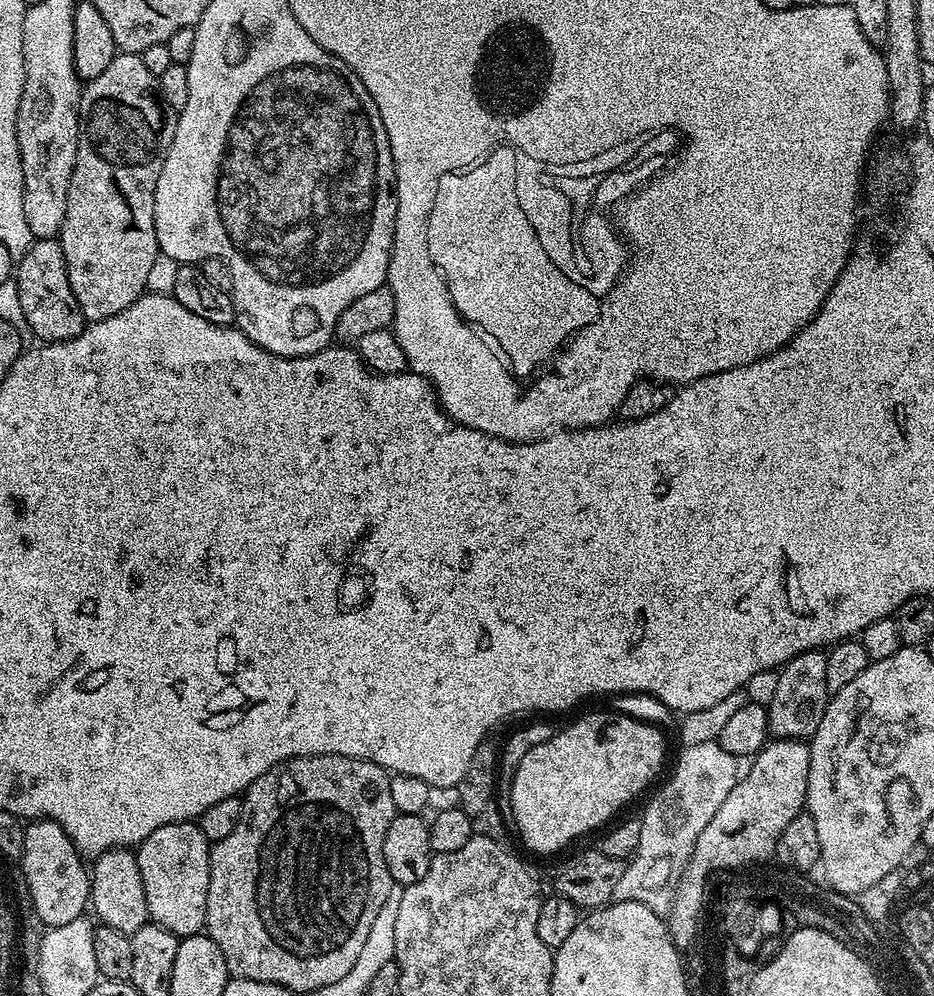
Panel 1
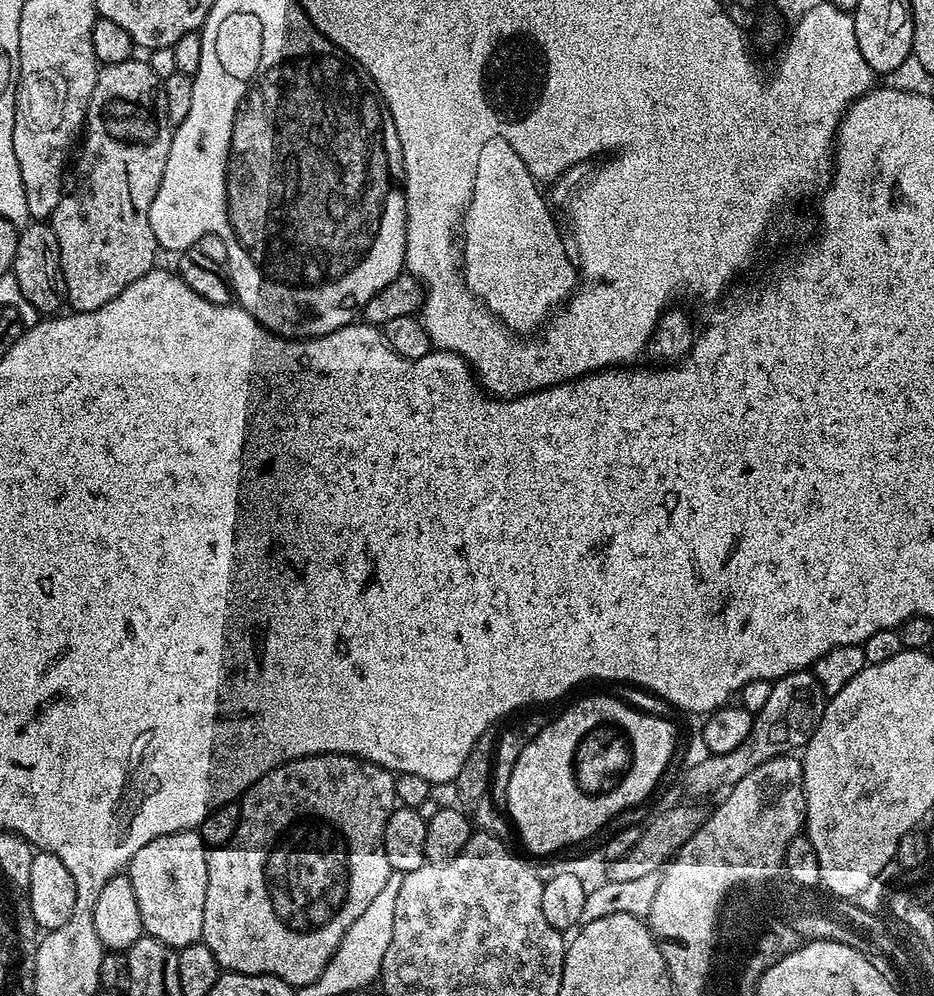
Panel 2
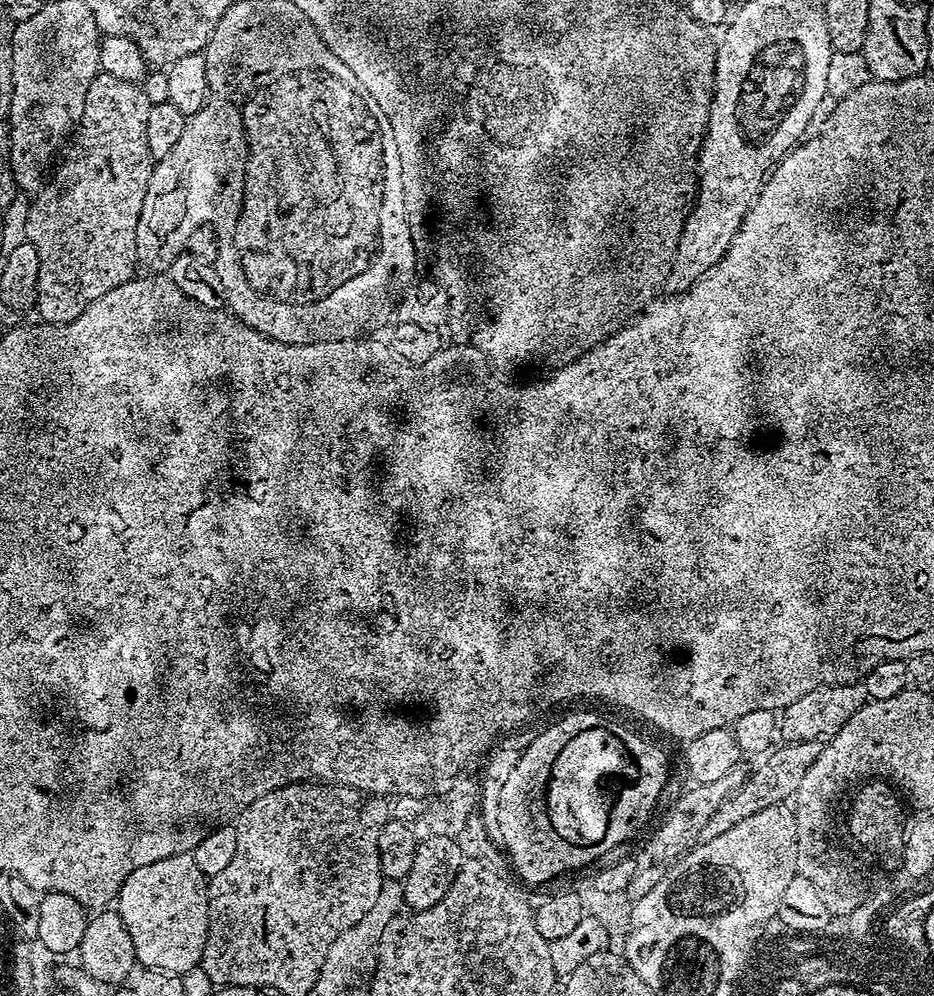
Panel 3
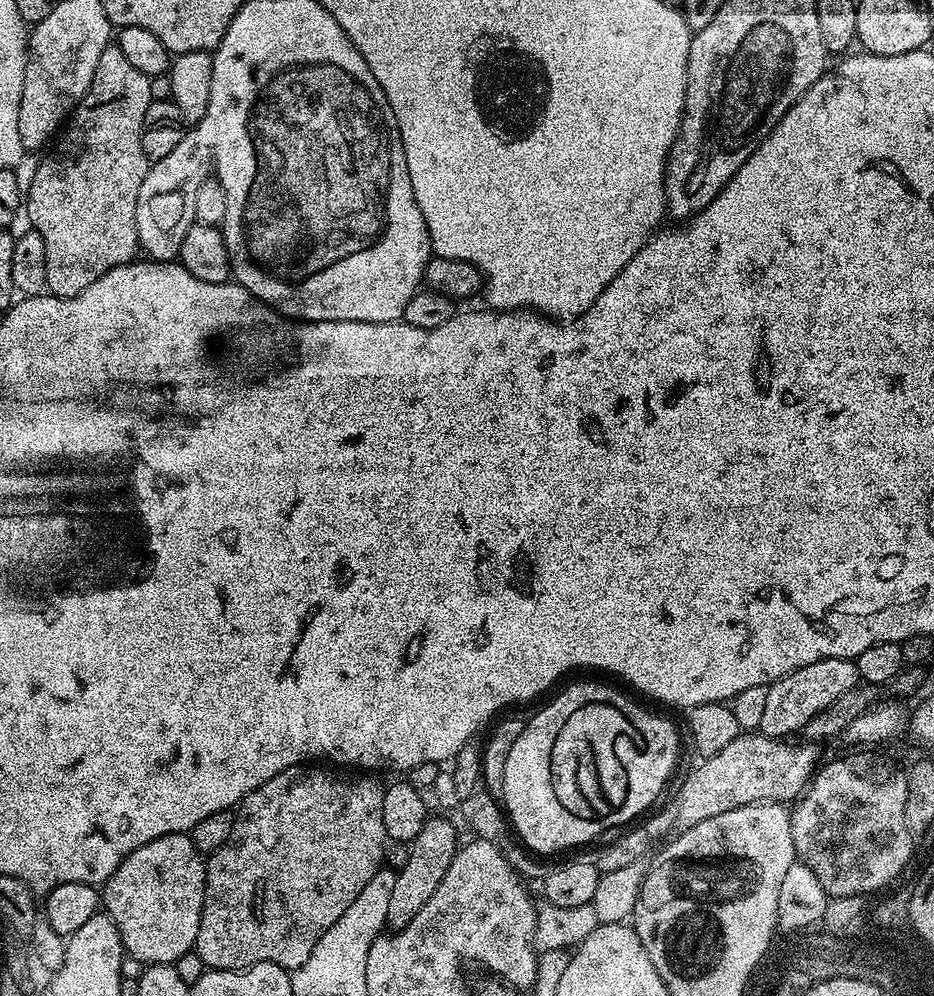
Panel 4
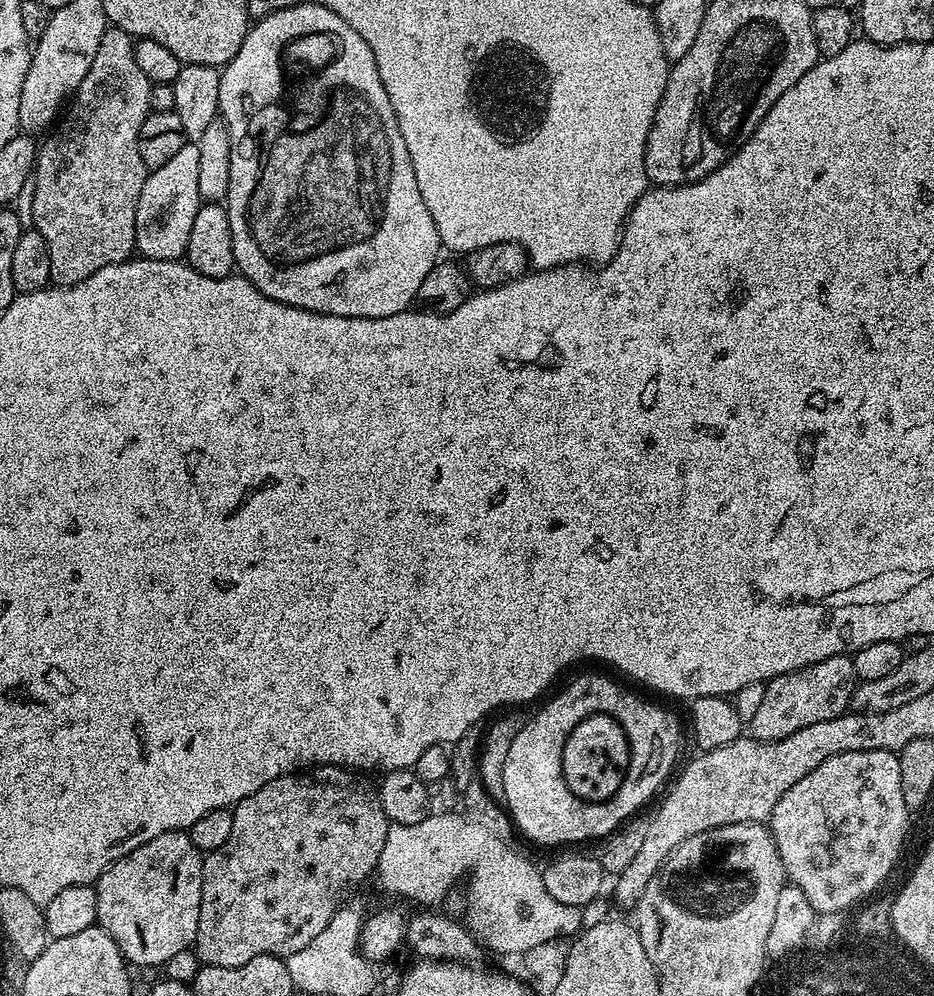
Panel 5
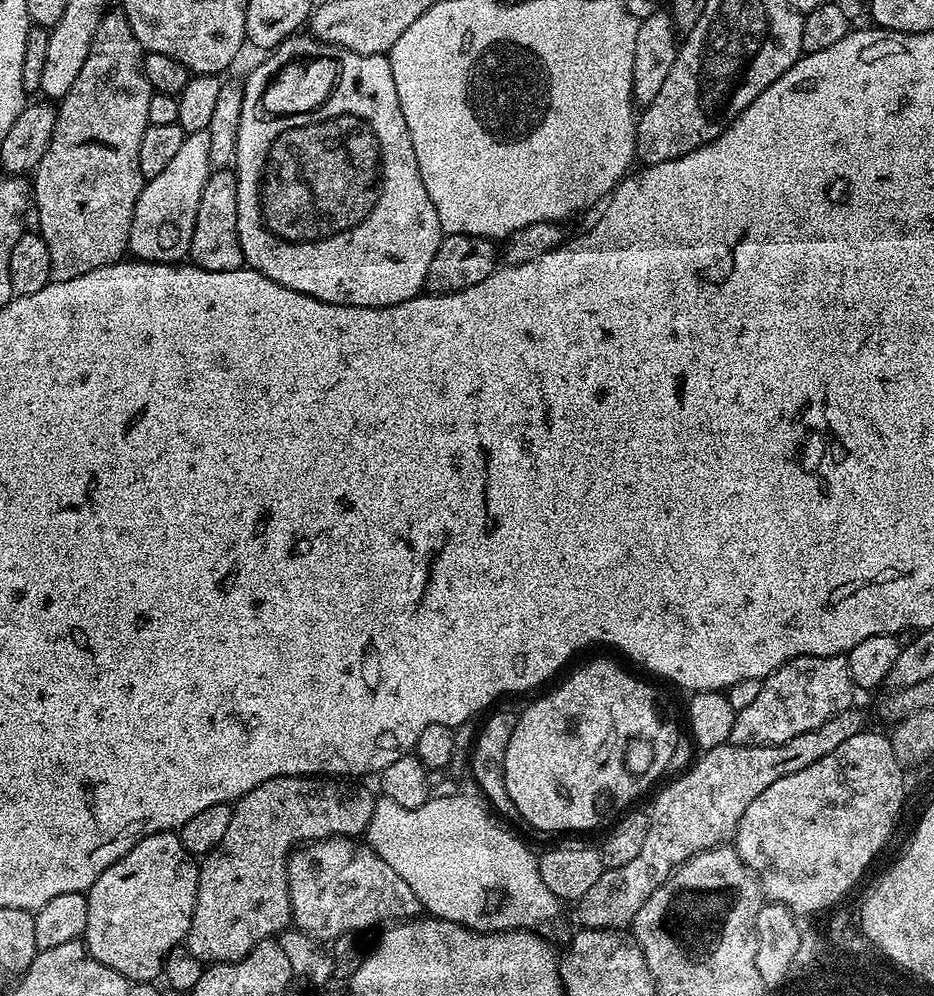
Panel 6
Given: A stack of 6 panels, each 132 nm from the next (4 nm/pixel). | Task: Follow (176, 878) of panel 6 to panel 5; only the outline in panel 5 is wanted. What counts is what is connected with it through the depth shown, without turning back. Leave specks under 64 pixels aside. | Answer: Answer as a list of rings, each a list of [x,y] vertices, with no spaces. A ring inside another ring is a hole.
[[[187,831],[158,834],[158,838],[150,838],[150,842],[138,845],[130,854],[115,860],[100,875],[94,885],[98,898],[96,924],[114,938],[127,963],[163,966],[173,954],[178,954],[178,950],[192,948],[196,943],[203,873],[204,856],[194,846]]]

